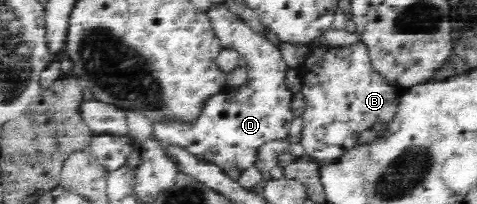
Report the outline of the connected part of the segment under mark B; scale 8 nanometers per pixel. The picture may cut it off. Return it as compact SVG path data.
M359 41L350 47L310 48L300 67L301 91L306 108L302 114L300 144L306 155L320 167L336 164L342 155L357 145L359 136L376 122L394 118L400 92L394 90L382 75L373 69L367 46Z

